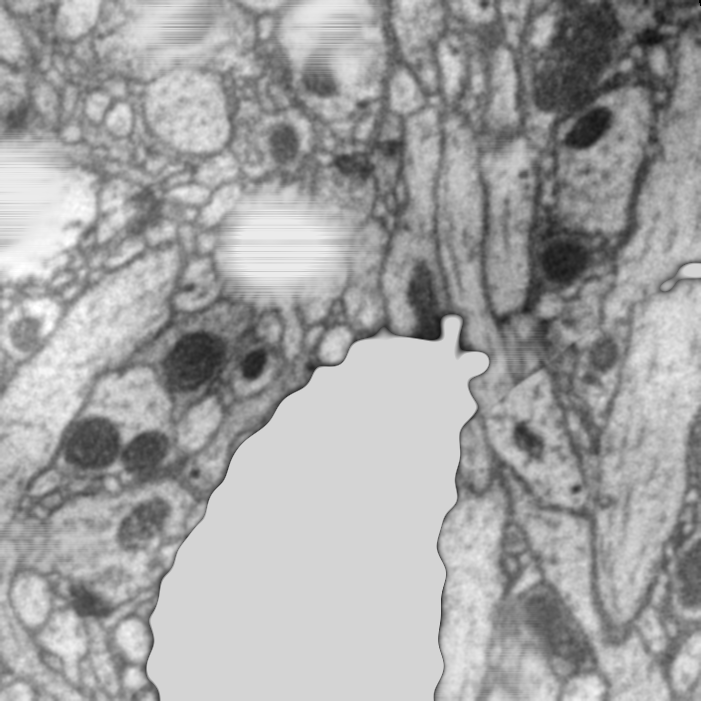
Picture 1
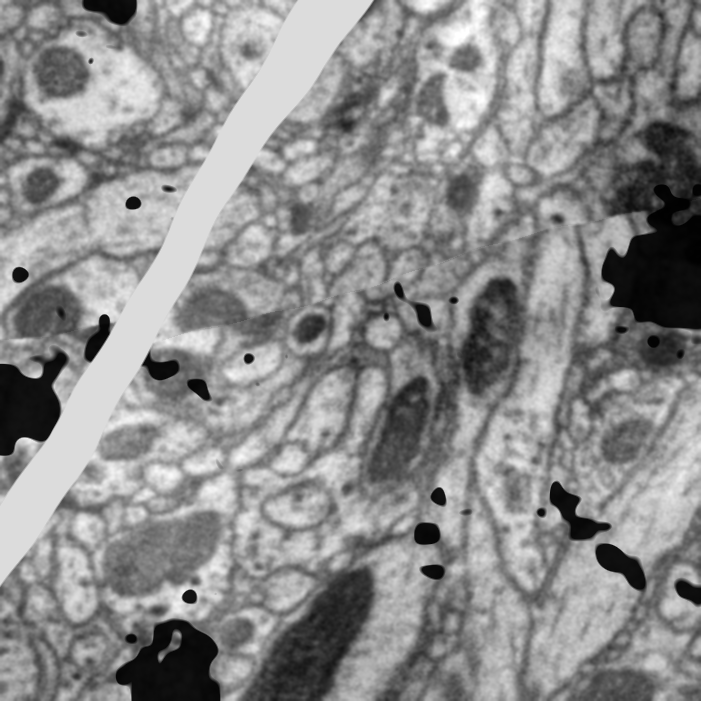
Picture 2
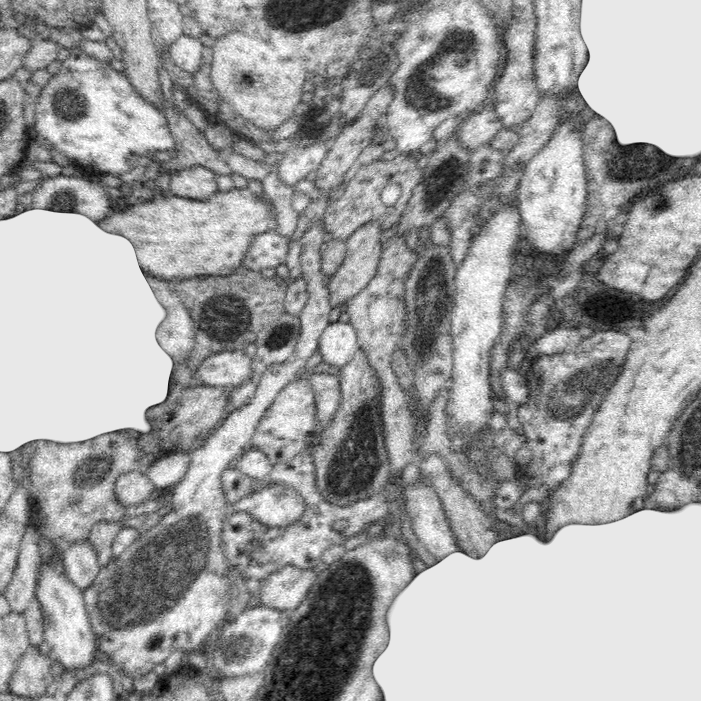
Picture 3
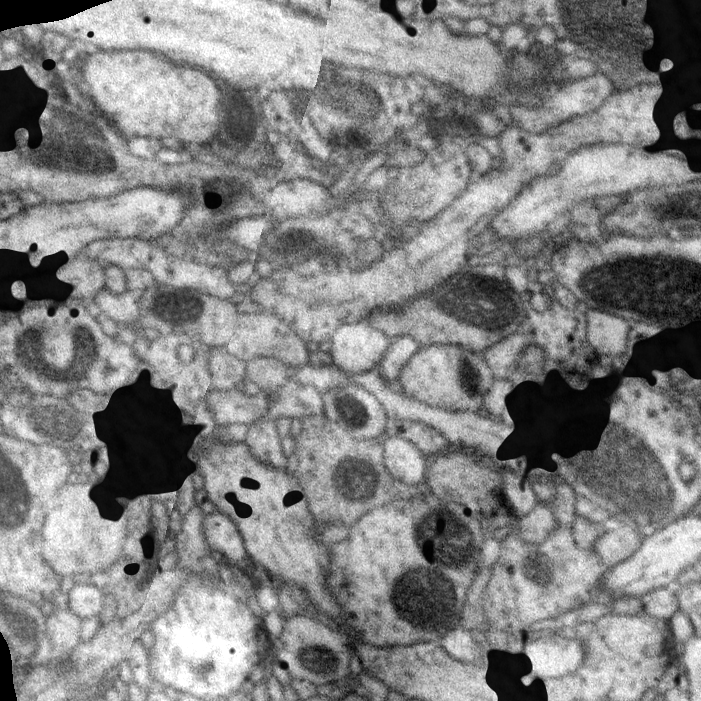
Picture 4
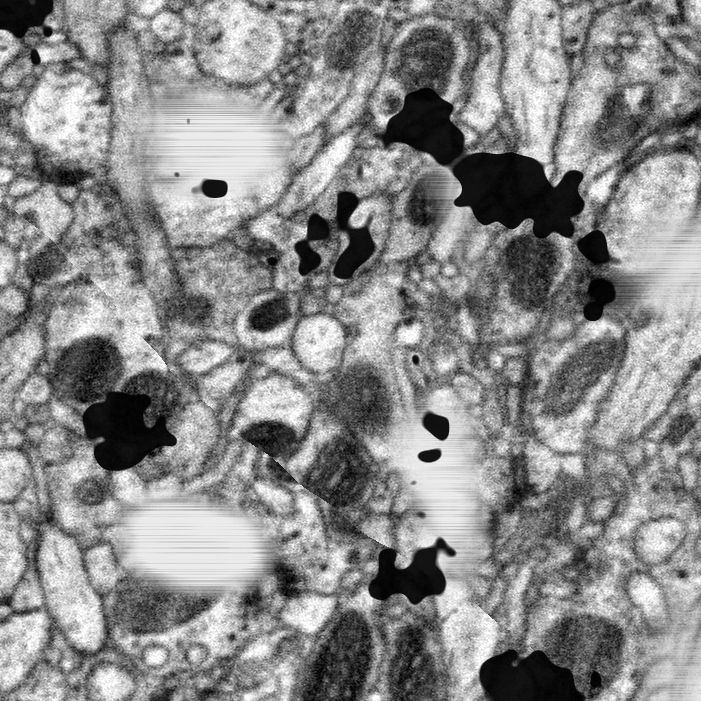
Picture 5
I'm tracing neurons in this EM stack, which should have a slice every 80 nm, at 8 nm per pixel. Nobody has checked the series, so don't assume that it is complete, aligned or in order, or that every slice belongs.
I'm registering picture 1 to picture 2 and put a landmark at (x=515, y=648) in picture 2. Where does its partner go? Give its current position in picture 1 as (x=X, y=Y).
(x=586, y=558)

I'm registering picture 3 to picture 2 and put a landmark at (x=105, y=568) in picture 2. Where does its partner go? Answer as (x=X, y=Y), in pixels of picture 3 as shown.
(x=99, y=612)

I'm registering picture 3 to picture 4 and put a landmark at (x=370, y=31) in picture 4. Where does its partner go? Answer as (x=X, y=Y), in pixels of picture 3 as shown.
(x=638, y=423)

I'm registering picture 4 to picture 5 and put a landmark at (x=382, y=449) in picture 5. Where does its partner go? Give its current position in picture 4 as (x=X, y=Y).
(x=452, y=263)

